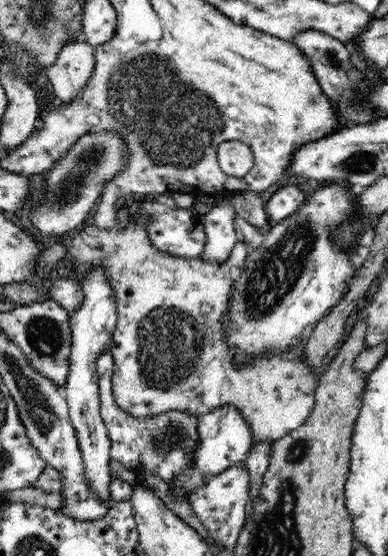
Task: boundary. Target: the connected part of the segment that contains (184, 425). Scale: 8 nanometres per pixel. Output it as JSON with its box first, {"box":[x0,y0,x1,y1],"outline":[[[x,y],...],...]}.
{"box":[96,348,199,485],"outline":[[[109,348],[102,350],[98,360],[96,360],[96,374],[98,375],[98,386],[100,389],[100,412],[106,425],[111,440],[111,459],[121,462],[128,470],[135,473],[154,474],[171,485],[175,481],[175,476],[179,475],[191,462],[194,452],[196,452],[199,434],[197,424],[199,419],[184,410],[168,410],[164,414],[154,414],[154,416],[130,416],[127,411],[116,404],[112,390],[112,375],[114,372],[114,359]]]}

